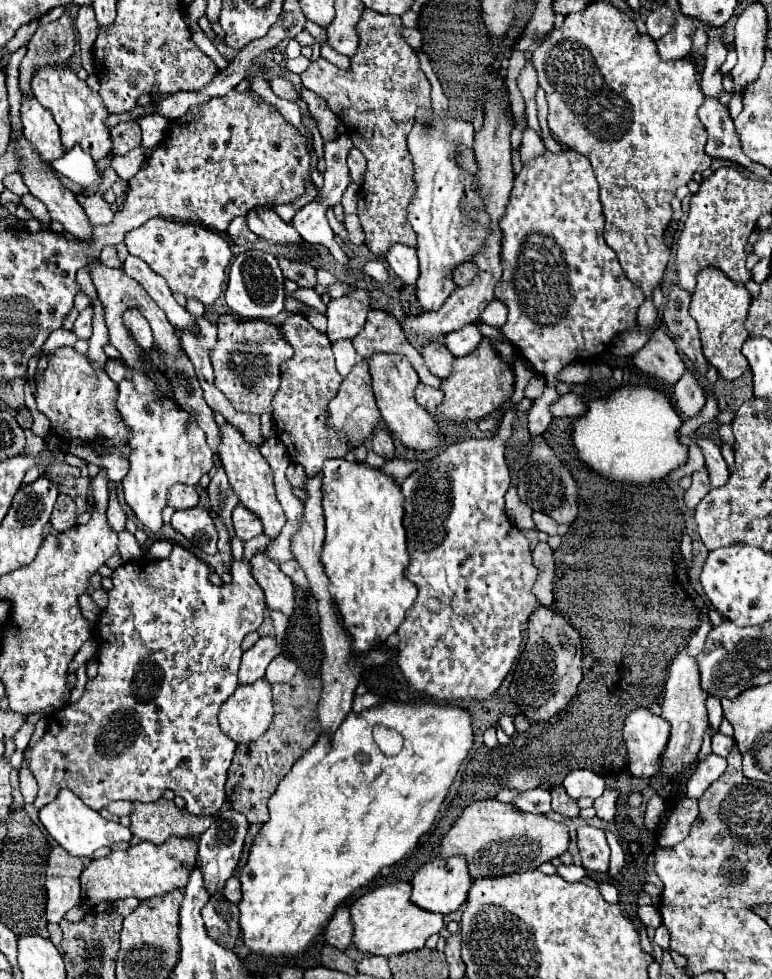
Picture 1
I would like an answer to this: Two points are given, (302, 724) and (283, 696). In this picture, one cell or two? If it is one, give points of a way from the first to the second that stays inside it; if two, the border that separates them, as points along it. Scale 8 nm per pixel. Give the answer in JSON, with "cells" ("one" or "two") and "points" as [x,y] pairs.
{"cells":"one","points":[[297,717]]}

